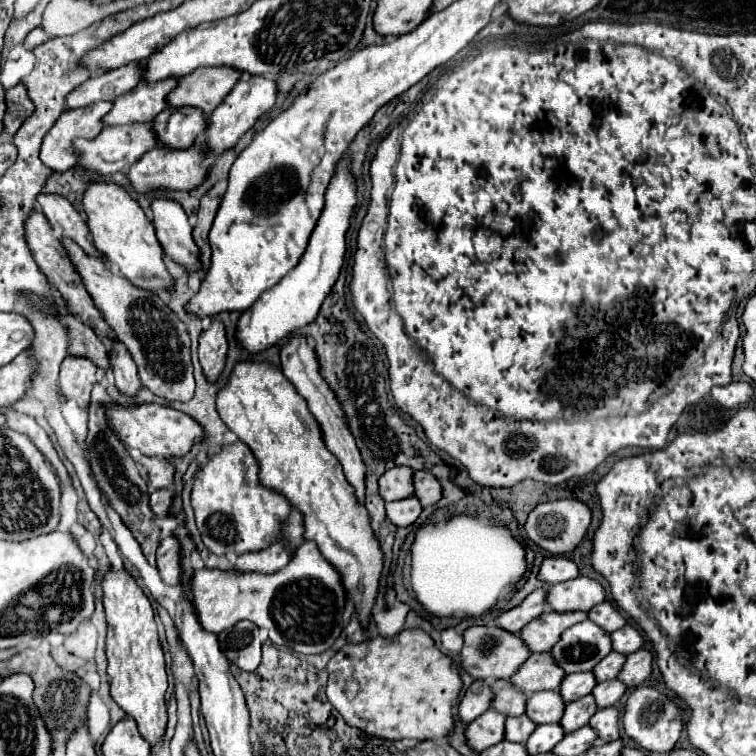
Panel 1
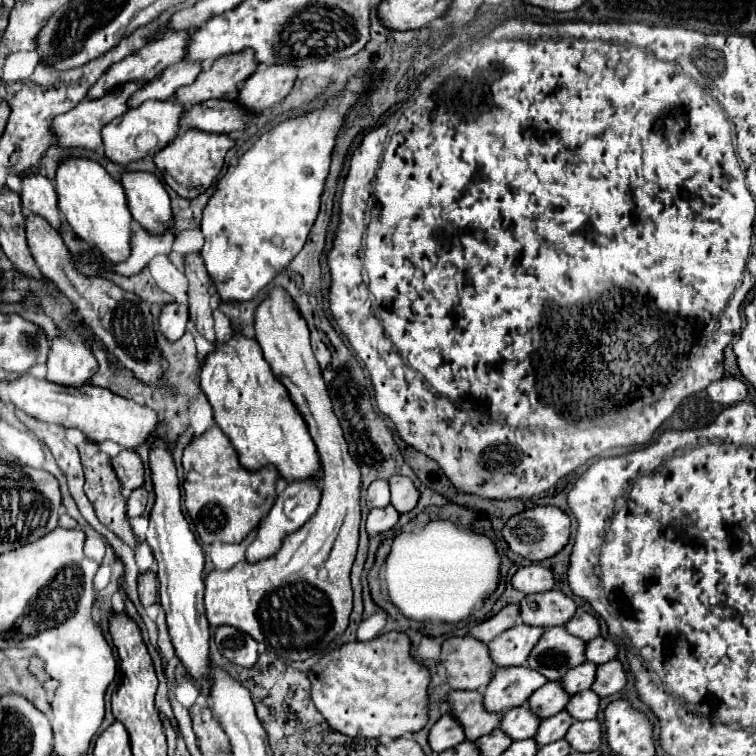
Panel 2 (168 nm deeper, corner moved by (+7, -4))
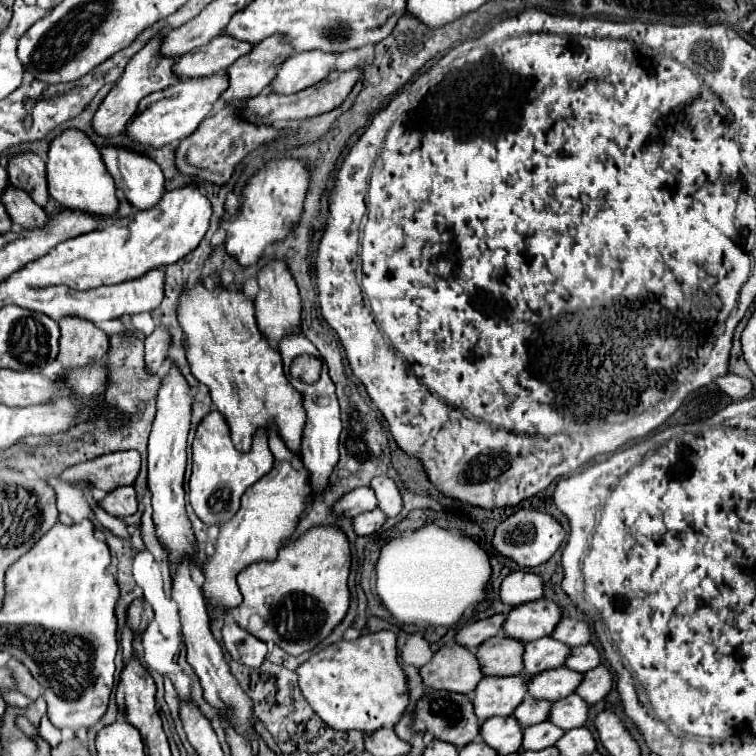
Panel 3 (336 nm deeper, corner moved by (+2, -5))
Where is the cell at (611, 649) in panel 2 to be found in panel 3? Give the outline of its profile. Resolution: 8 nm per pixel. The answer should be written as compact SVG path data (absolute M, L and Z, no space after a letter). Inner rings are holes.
M591 643L573 647L565 661L565 667L573 669L577 673L585 673L589 669L595 669L597 665L599 665L599 651Z

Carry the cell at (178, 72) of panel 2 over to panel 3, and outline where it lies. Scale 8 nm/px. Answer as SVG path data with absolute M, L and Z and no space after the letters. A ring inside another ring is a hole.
M217 35L209 41L209 45L201 45L181 55L175 63L175 73L179 75L179 79L207 77L217 71L225 71L241 55L251 53L251 49L253 45L245 45L245 41L233 41L233 37Z

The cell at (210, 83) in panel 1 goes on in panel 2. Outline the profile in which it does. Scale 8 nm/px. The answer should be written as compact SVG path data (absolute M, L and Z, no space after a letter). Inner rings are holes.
M250 50L222 56L208 70L190 84L176 90L176 100L184 106L200 104L206 100L234 100L238 96L238 84L242 84L256 70L256 62Z

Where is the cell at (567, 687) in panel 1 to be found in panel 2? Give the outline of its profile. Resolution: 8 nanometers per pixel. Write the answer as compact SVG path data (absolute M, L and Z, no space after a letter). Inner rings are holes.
M548 682L548 684L544 684L544 688L540 688L532 694L532 698L528 700L528 706L540 718L548 718L548 716L562 712L570 698L572 696L568 696L564 692L564 688L560 688L560 682Z

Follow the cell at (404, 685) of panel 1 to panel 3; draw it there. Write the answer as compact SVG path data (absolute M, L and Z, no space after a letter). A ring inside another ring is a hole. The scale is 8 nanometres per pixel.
M393 631L365 633L355 641L337 641L315 653L297 669L299 689L311 709L337 731L367 731L393 727L409 703L407 679L397 663Z

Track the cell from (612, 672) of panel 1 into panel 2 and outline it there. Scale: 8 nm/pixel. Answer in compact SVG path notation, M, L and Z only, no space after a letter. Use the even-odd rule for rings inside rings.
M580 664L580 668L572 668L562 676L562 686L570 694L578 694L582 690L588 690L592 686L592 680L596 680L596 668L598 664Z

